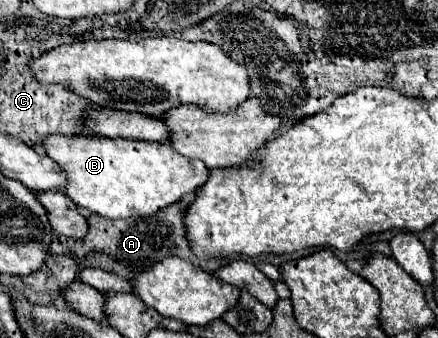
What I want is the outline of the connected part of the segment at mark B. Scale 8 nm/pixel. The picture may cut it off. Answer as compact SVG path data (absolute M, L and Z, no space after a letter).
M48 136L44 140L46 154L68 174L68 186L64 190L66 196L76 202L76 206L86 208L88 212L100 214L110 220L122 218L142 218L152 216L158 210L164 210L170 204L180 202L186 194L196 192L202 188L208 178L210 170L200 160L188 160L170 144L156 144L156 142L134 142L126 138L100 138L100 136Z

